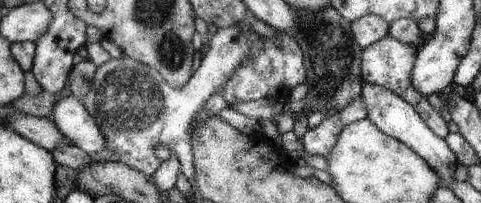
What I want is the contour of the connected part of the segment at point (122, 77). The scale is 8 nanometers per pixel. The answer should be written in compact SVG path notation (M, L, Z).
M238 24L230 27L218 28L215 35L209 41L209 50L204 53L201 62L198 63L196 75L185 85L185 88L173 89L161 76L161 73L153 67L133 60L132 57L121 55L120 58L111 57L109 61L96 68L89 92L81 99L86 108L101 124L102 132L105 132L106 146L104 149L112 150L119 154L119 162L152 176L162 163L156 155L159 147L167 147L172 153L175 152L180 162L180 170L185 178L192 184L196 183L195 176L195 153L192 151L192 132L195 127L197 114L203 110L205 101L220 89L220 86L228 81L228 78L236 73L236 68L247 58L252 51L250 38L240 30Z

